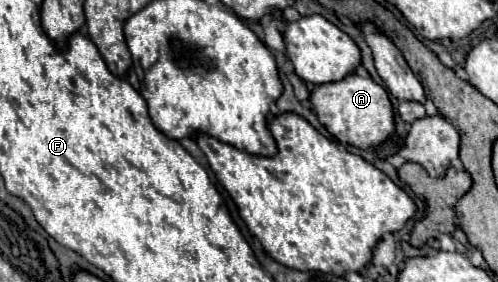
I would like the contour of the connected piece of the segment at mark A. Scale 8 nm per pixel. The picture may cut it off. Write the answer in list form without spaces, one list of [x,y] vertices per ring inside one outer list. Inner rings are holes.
[[[353,73],[335,83],[315,85],[311,91],[311,103],[319,121],[341,143],[359,149],[373,149],[385,143],[395,133],[395,113],[389,95],[367,75]]]

